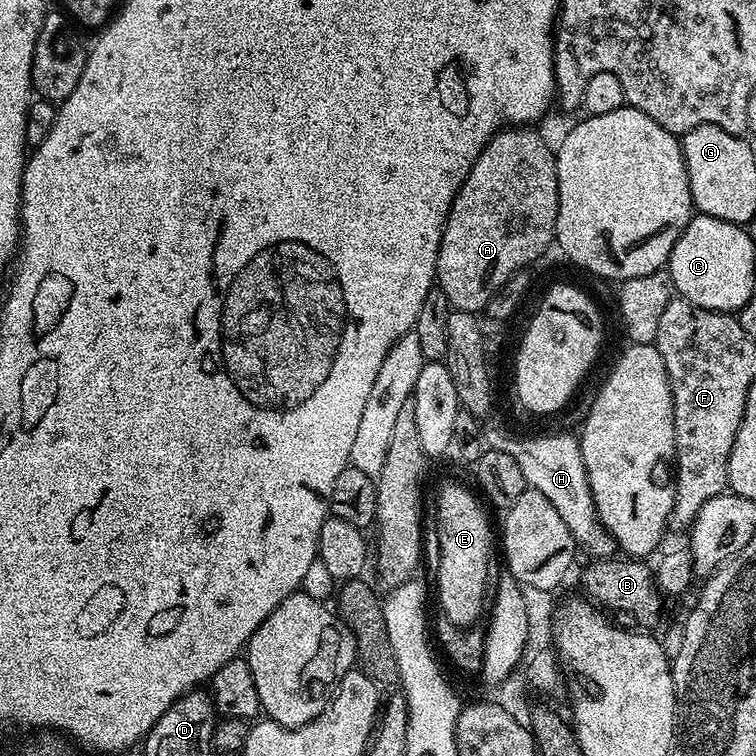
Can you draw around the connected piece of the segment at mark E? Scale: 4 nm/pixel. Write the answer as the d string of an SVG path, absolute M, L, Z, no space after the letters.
M444 484L436 496L436 540L440 543L440 561L436 564L436 600L444 611L445 619L466 629L477 623L480 611L484 608L484 612L486 608L484 571L488 532L493 528L480 505L481 497L473 492L464 484Z

